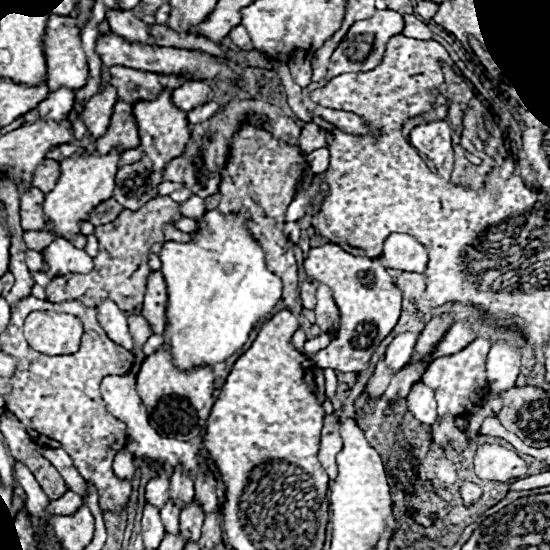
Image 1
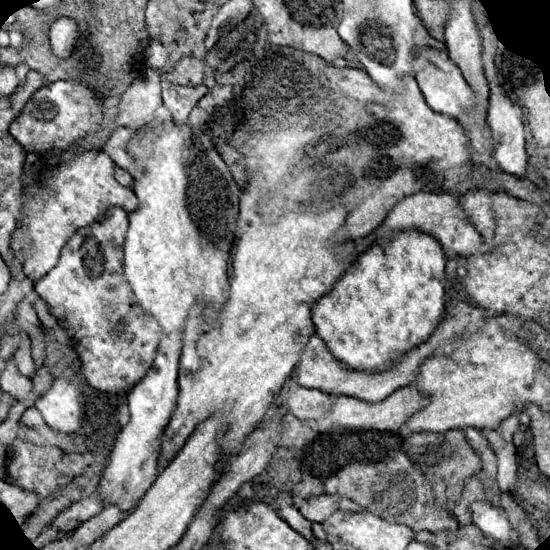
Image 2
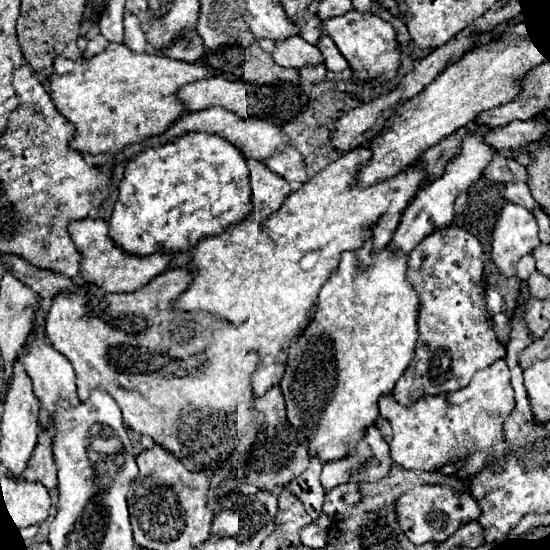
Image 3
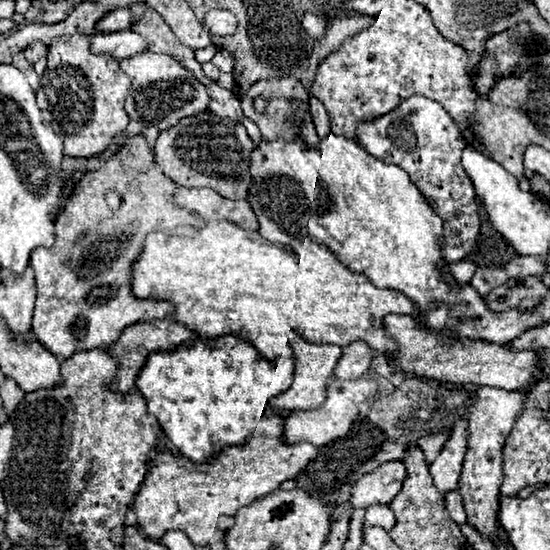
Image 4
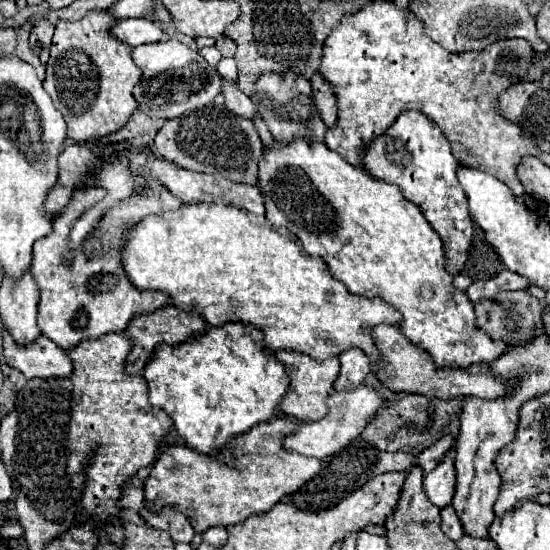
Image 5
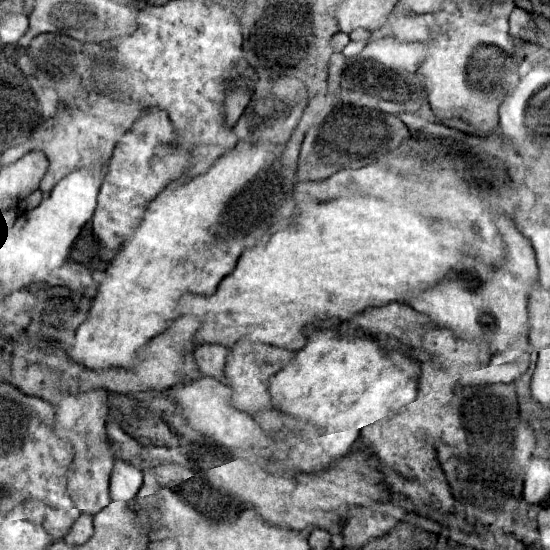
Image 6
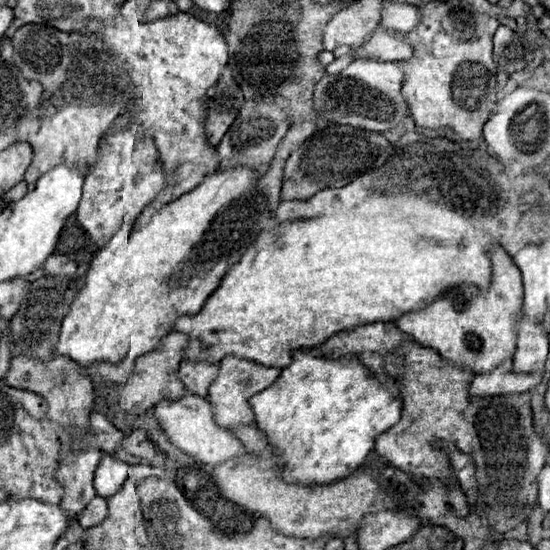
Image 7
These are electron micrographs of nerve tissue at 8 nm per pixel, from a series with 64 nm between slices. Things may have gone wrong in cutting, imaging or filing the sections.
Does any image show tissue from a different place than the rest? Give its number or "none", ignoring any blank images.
1

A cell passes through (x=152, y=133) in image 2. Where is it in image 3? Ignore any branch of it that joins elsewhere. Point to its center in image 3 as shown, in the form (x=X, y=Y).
(x=365, y=330)

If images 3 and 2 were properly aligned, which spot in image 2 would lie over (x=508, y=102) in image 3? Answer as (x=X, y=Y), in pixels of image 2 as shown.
(x=111, y=529)

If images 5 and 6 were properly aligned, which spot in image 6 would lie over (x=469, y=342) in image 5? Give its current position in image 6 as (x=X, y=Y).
(x=95, y=337)

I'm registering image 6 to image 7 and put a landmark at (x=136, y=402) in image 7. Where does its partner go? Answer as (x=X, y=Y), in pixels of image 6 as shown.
(x=151, y=384)

